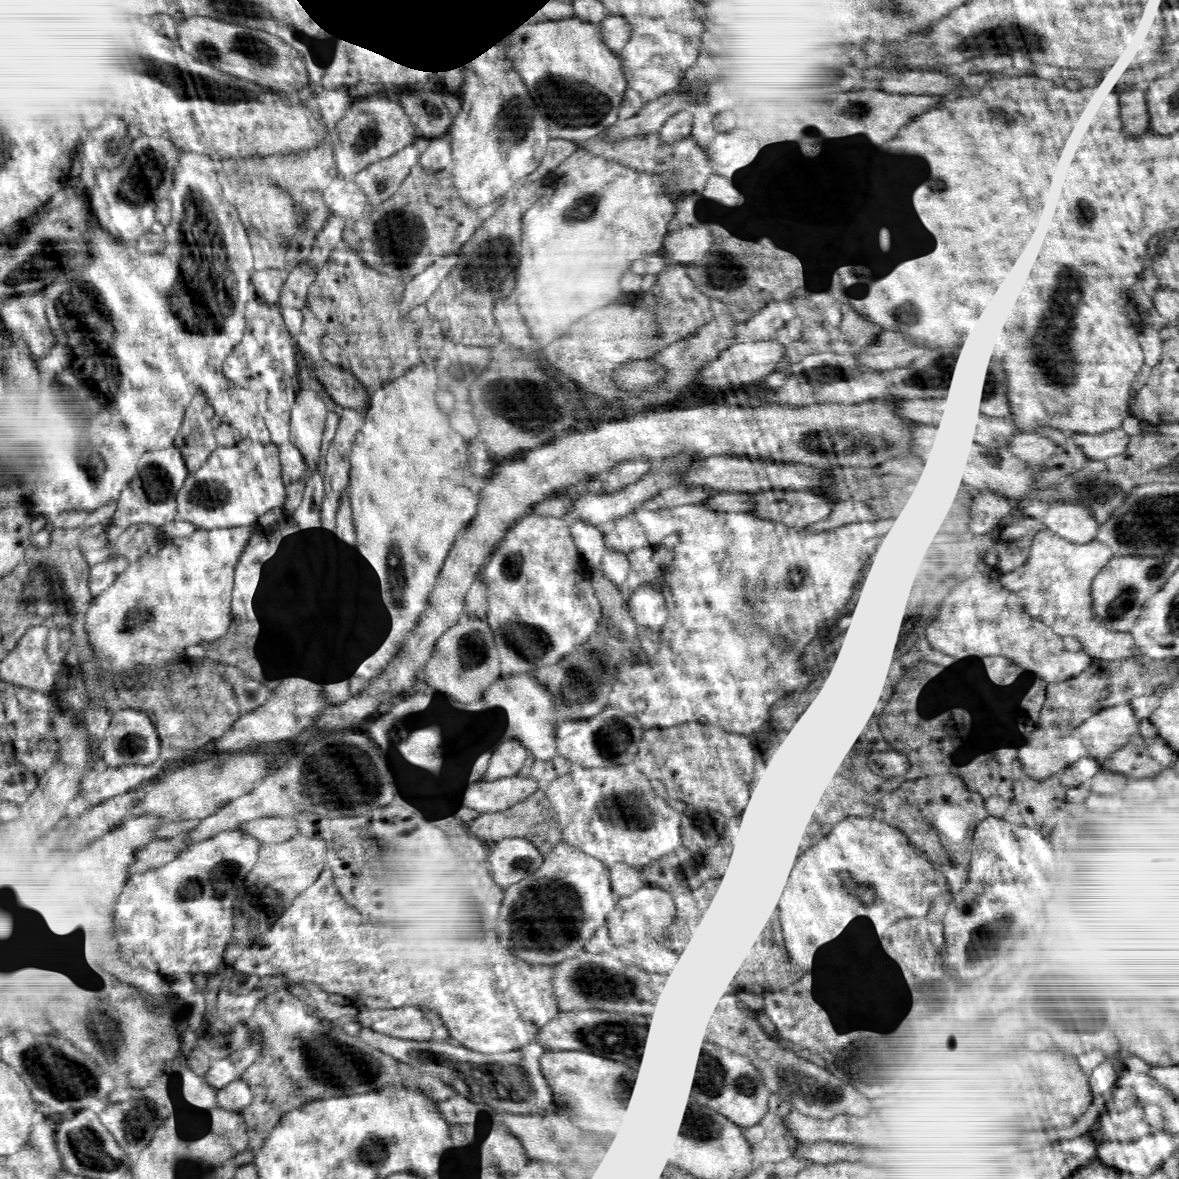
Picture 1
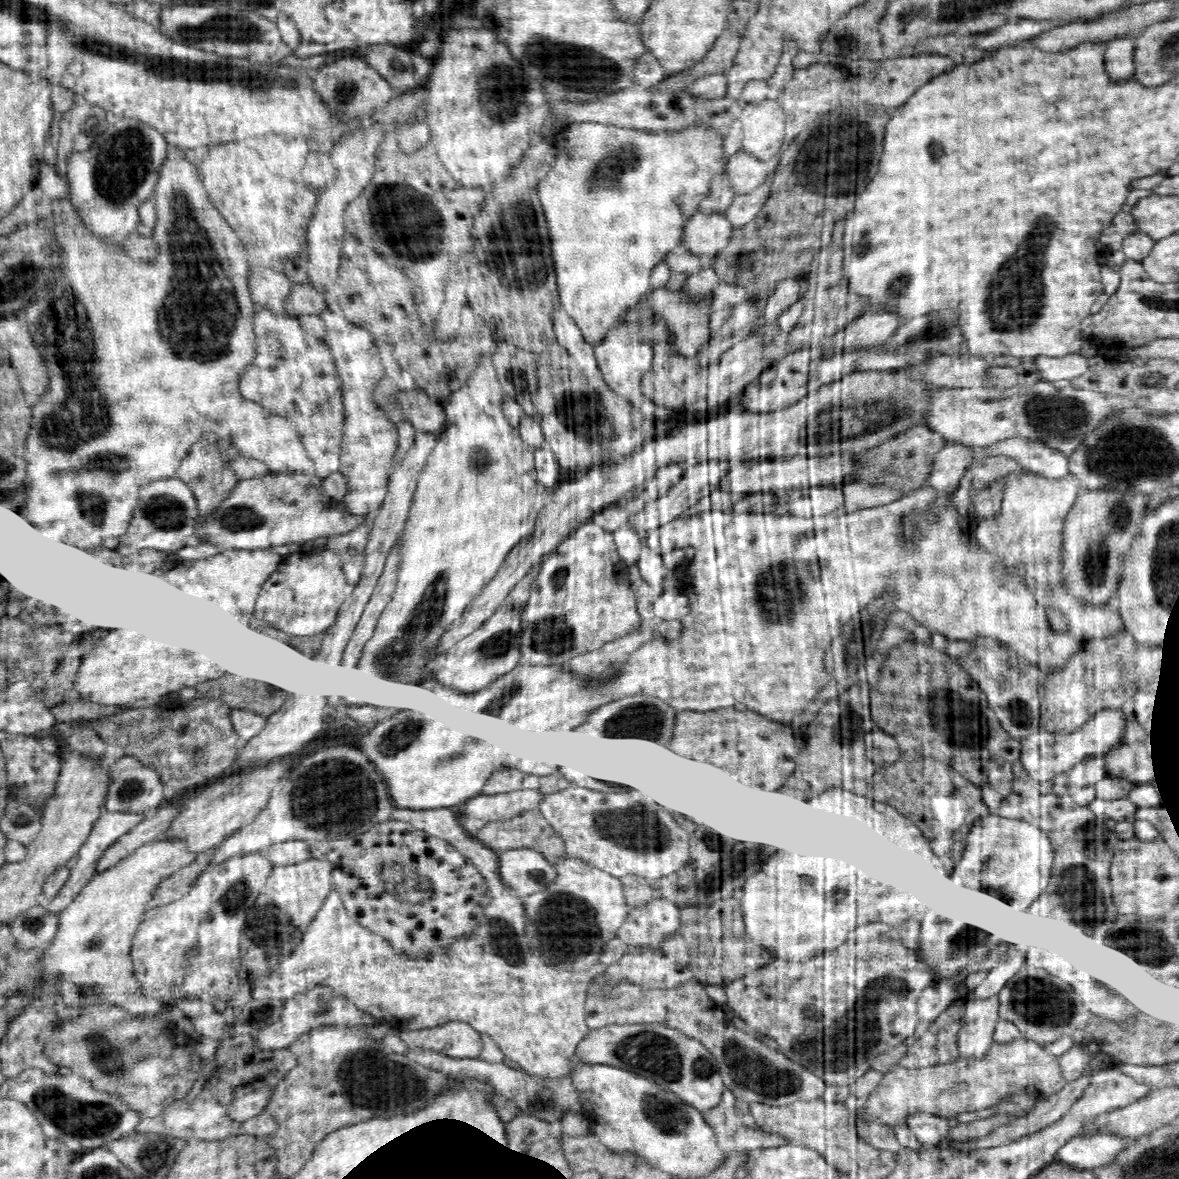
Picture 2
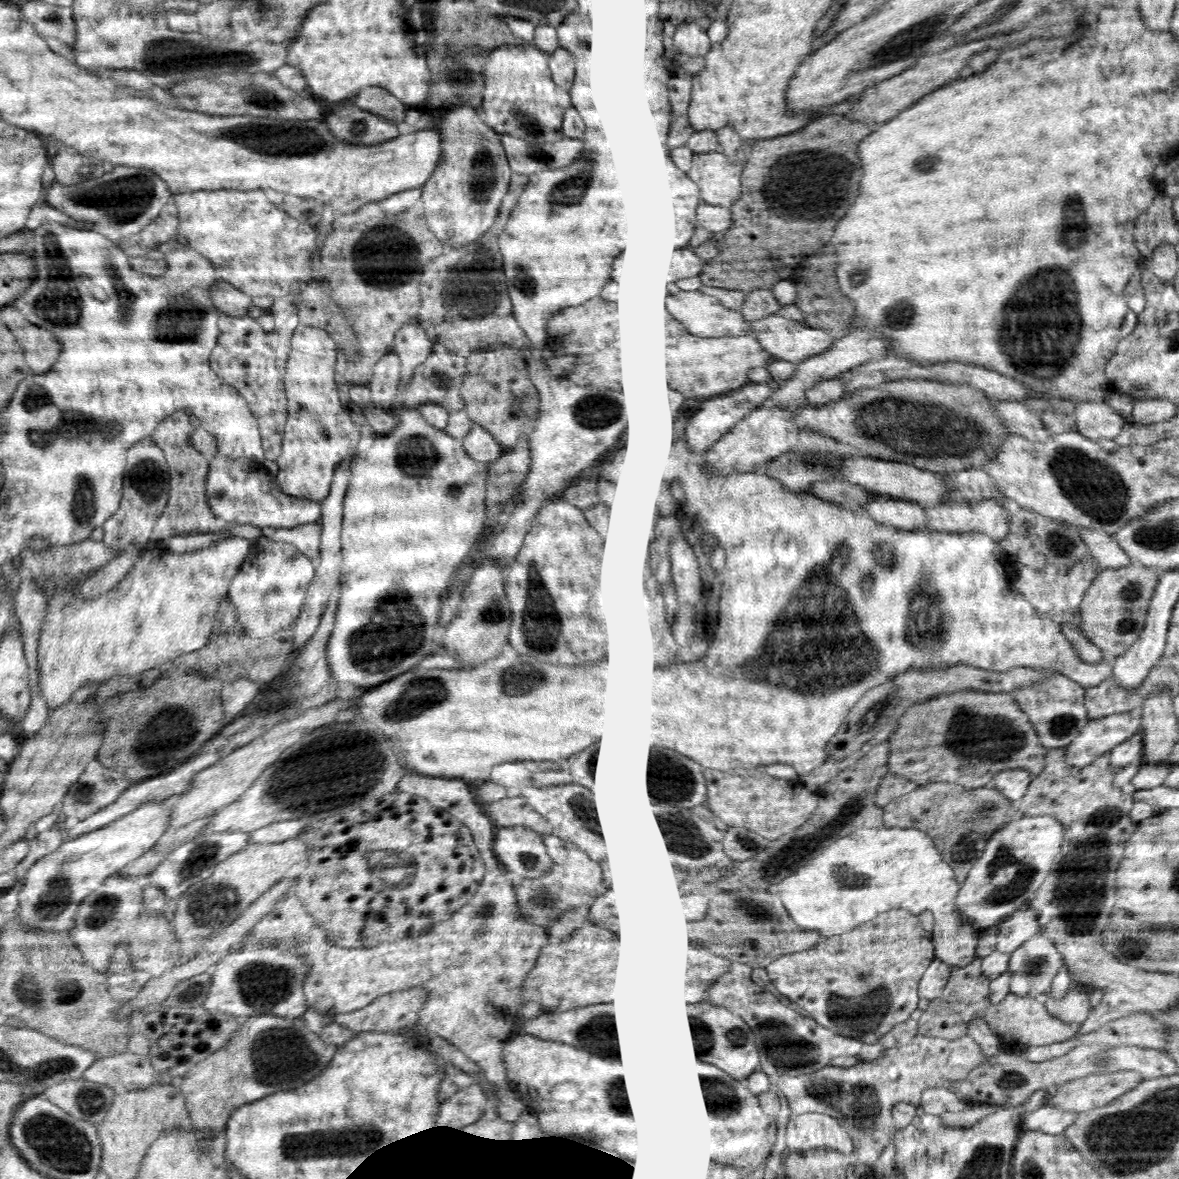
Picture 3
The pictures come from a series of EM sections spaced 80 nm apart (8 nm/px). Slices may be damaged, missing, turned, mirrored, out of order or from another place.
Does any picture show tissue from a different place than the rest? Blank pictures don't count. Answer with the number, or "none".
none

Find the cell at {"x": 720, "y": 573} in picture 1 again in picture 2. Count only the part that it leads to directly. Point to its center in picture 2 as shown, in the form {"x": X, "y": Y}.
{"x": 766, "y": 587}

